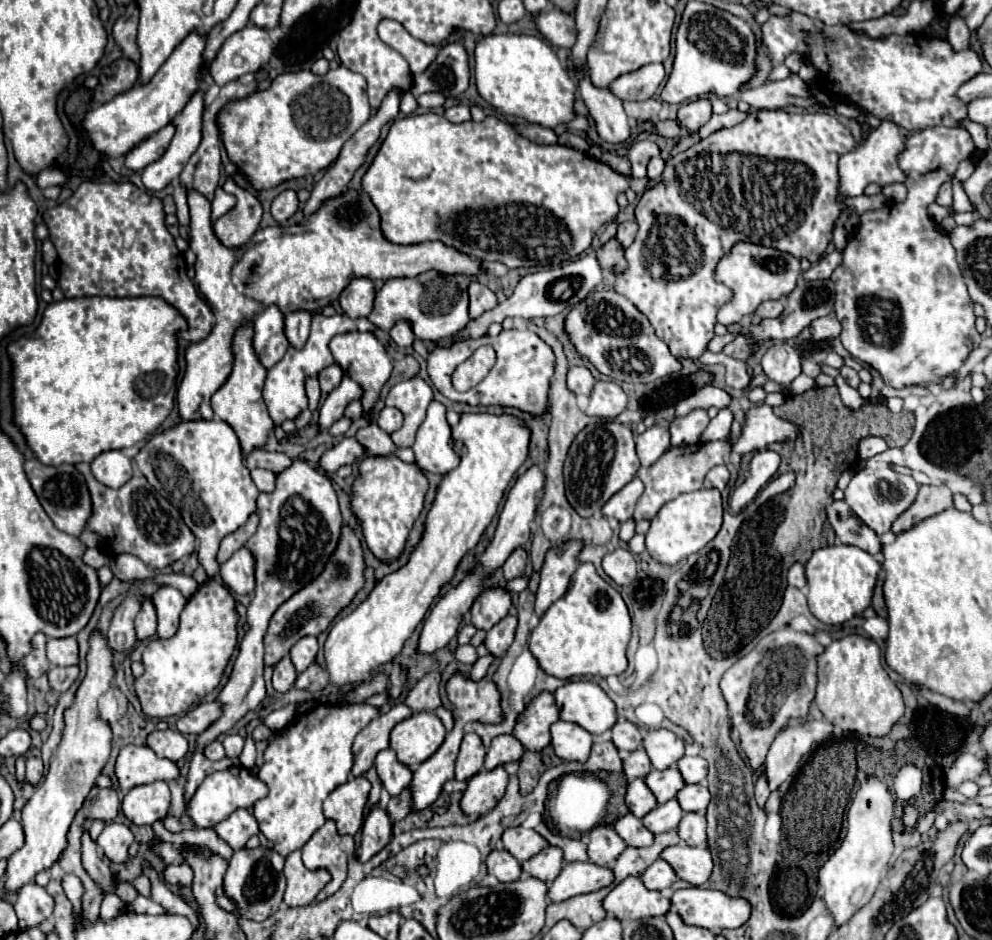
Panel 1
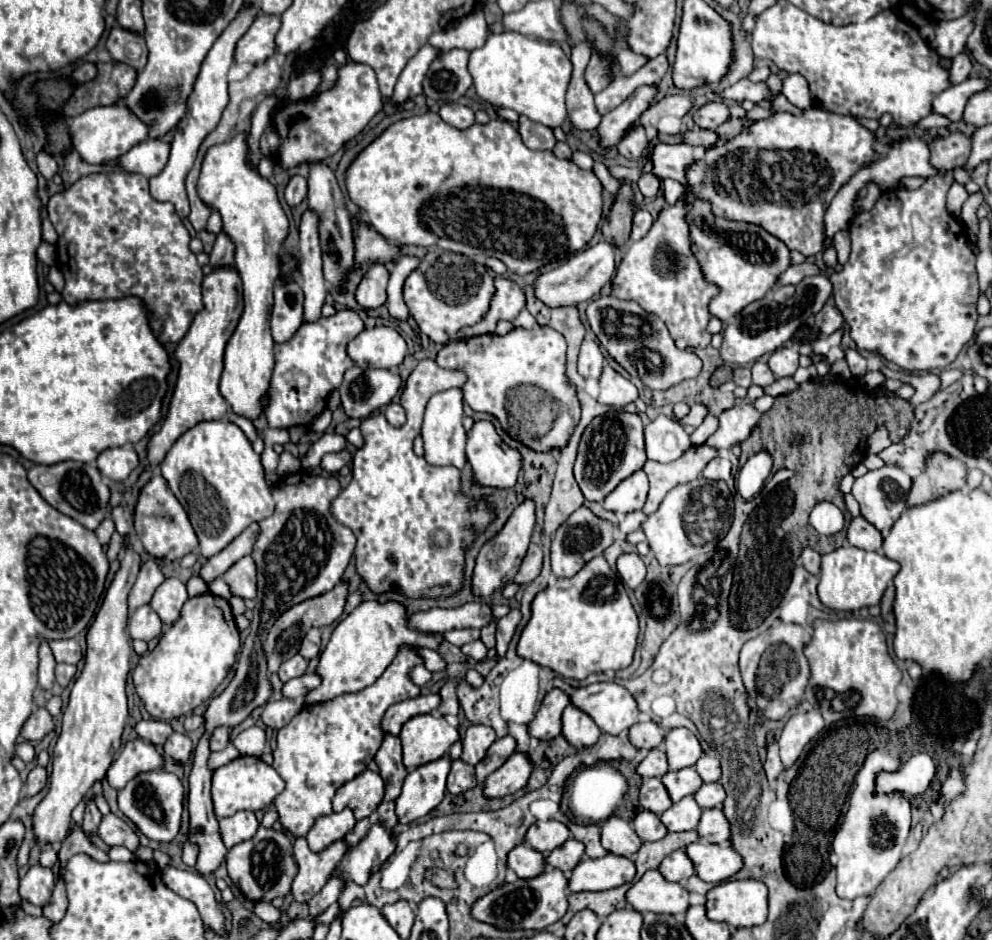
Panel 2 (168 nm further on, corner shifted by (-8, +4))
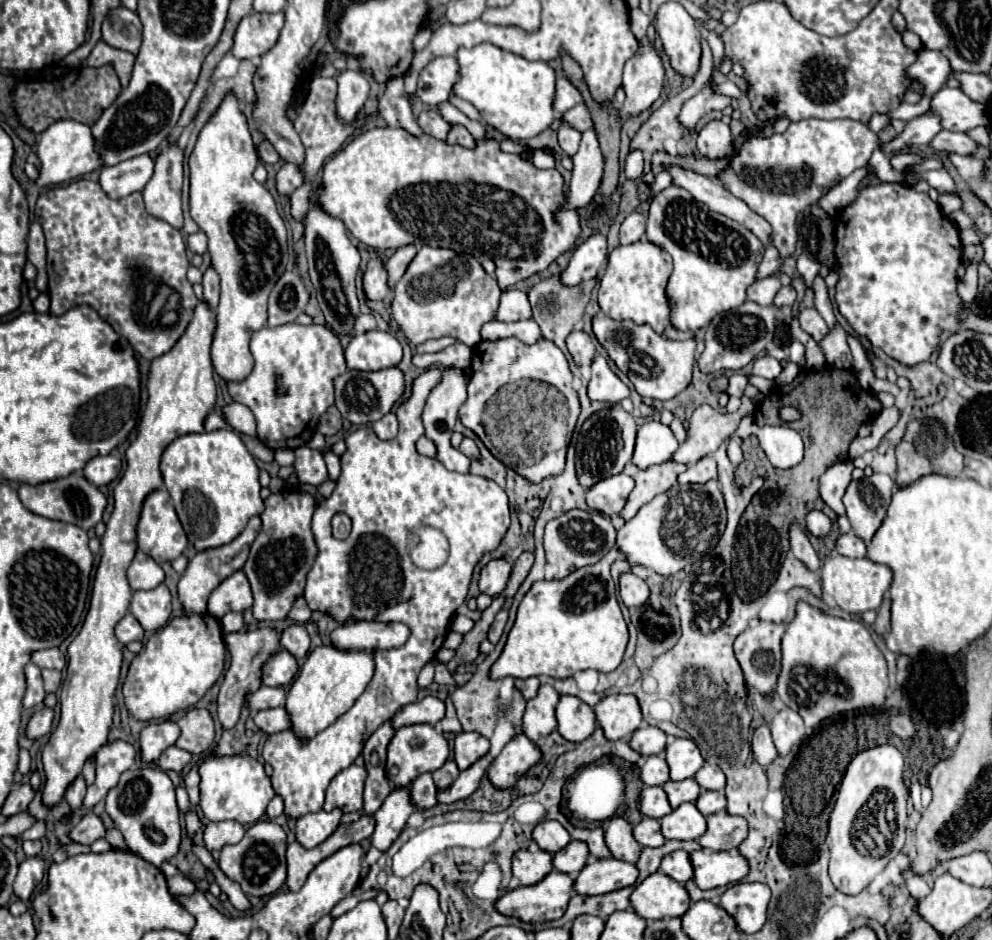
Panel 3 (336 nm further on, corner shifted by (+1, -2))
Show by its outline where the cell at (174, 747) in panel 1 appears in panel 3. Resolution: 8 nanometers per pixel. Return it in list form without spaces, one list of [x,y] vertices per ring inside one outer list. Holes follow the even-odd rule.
[[[172,745],[172,747],[168,747],[168,751],[164,751],[164,755],[160,755],[158,767],[162,771],[178,771],[180,773],[190,761],[192,761],[192,755],[188,751]]]

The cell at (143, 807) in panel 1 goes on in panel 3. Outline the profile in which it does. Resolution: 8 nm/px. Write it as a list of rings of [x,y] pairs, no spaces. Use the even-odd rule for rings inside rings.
[[[132,767],[124,771],[118,785],[112,787],[106,795],[106,813],[122,831],[128,849],[148,863],[160,867],[178,853],[182,835],[174,783],[158,767]]]

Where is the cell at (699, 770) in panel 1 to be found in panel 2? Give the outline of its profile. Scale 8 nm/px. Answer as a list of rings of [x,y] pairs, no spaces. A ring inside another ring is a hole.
[[[701,755],[699,761],[695,763],[695,769],[699,773],[699,777],[707,783],[707,781],[717,781],[721,777],[721,769],[719,769],[719,761],[717,757],[711,755]]]

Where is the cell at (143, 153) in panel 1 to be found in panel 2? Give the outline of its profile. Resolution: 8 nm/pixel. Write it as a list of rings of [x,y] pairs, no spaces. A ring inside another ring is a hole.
[[[145,139],[131,147],[121,159],[119,165],[127,173],[141,173],[145,177],[157,175],[169,157],[169,143],[163,139]]]

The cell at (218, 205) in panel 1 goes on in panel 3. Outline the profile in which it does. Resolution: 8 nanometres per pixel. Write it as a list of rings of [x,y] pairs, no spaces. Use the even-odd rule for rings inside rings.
[[[198,231],[198,233],[188,237],[188,249],[192,253],[200,253],[202,255],[202,253],[206,253],[206,247],[208,247],[208,239],[206,239],[206,235],[202,231]]]

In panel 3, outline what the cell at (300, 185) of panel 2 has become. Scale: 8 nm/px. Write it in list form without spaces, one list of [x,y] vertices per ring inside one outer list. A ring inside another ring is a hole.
[[[284,163],[276,175],[276,187],[280,195],[290,195],[302,185],[302,173],[296,163]]]

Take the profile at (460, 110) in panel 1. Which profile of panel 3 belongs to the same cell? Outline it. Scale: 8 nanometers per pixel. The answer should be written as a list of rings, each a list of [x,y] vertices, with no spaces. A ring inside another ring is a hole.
[[[452,125],[450,133],[448,133],[448,139],[446,139],[450,145],[462,145],[466,149],[474,149],[476,147],[476,139],[468,133],[466,127],[462,125]]]

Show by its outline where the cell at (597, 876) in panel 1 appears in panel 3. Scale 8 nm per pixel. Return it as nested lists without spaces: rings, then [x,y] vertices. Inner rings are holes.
[[[616,857],[598,859],[588,863],[576,877],[574,889],[580,895],[604,895],[616,889],[634,885],[638,881],[638,869],[632,863],[620,861]]]

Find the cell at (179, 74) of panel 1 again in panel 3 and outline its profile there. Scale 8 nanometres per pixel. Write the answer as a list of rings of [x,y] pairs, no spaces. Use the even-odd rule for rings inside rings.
[[[56,121],[46,131],[42,131],[38,135],[36,155],[40,159],[40,169],[38,169],[38,179],[36,179],[38,187],[58,185],[58,183],[82,177],[82,175],[102,167],[100,157],[94,151],[90,127],[84,123],[76,123],[76,121]]]

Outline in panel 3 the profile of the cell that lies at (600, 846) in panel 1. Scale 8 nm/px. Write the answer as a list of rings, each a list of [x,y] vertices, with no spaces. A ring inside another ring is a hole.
[[[612,817],[606,821],[604,829],[606,829],[606,843],[610,853],[616,859],[636,863],[642,853],[642,845],[634,839],[632,825],[622,817]]]

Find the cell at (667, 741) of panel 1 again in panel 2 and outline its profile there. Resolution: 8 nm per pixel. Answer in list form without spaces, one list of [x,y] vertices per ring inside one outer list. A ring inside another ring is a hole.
[[[685,727],[669,729],[665,733],[665,755],[669,761],[669,769],[679,771],[683,767],[691,767],[703,755],[699,739]]]

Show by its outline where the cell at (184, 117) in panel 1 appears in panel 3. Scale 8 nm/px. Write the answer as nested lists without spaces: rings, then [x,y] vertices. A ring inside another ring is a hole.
[[[168,145],[156,159],[156,169],[152,179],[146,183],[142,195],[146,203],[146,211],[170,223],[176,229],[182,229],[182,161],[184,153],[176,145]]]

